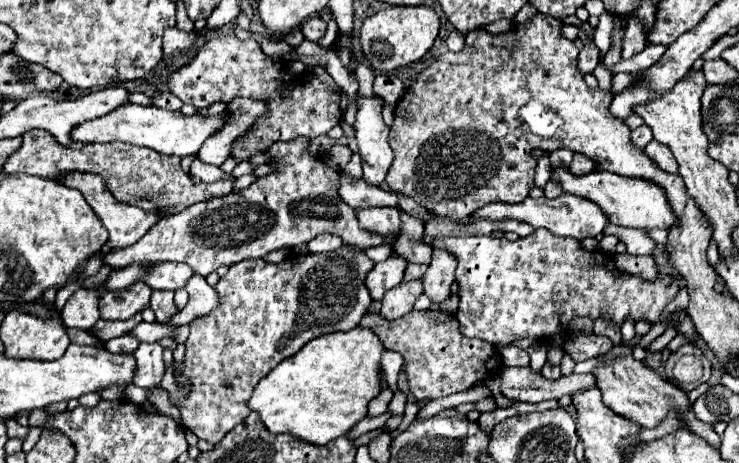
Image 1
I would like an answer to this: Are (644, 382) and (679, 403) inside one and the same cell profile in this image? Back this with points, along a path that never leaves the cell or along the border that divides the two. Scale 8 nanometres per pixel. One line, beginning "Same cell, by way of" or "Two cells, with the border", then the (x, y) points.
Same cell, by way of (657, 400)

